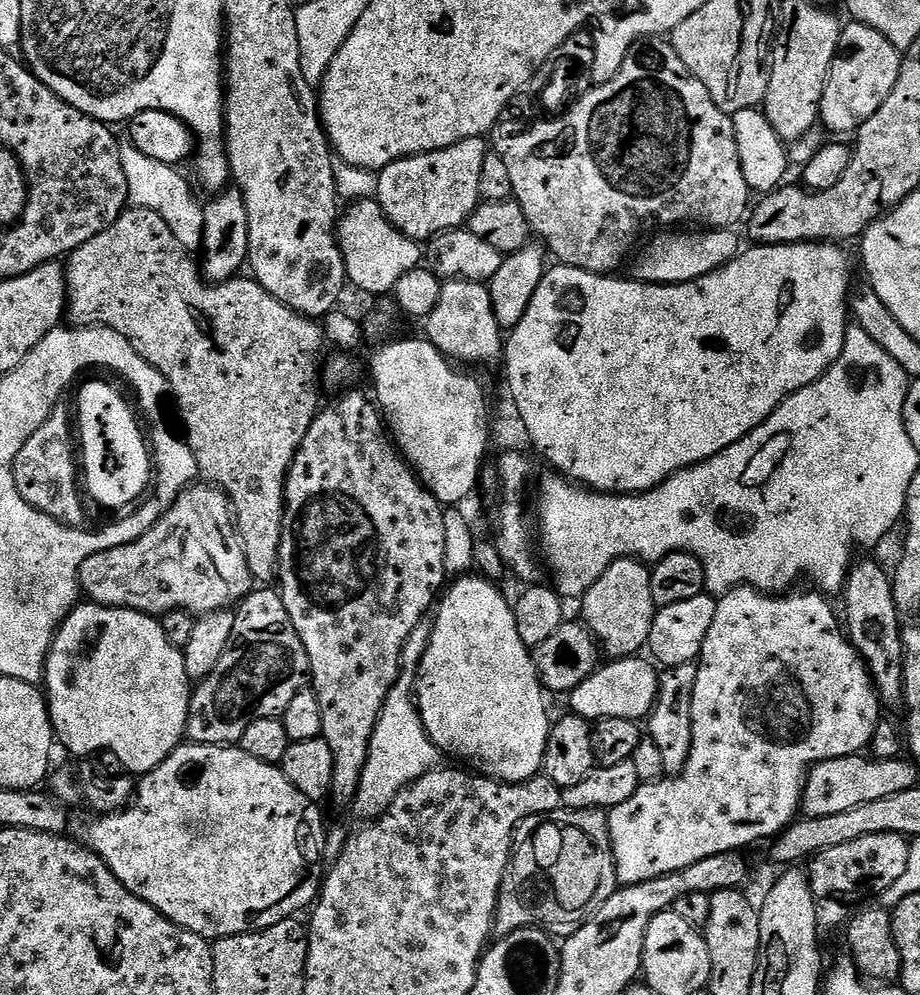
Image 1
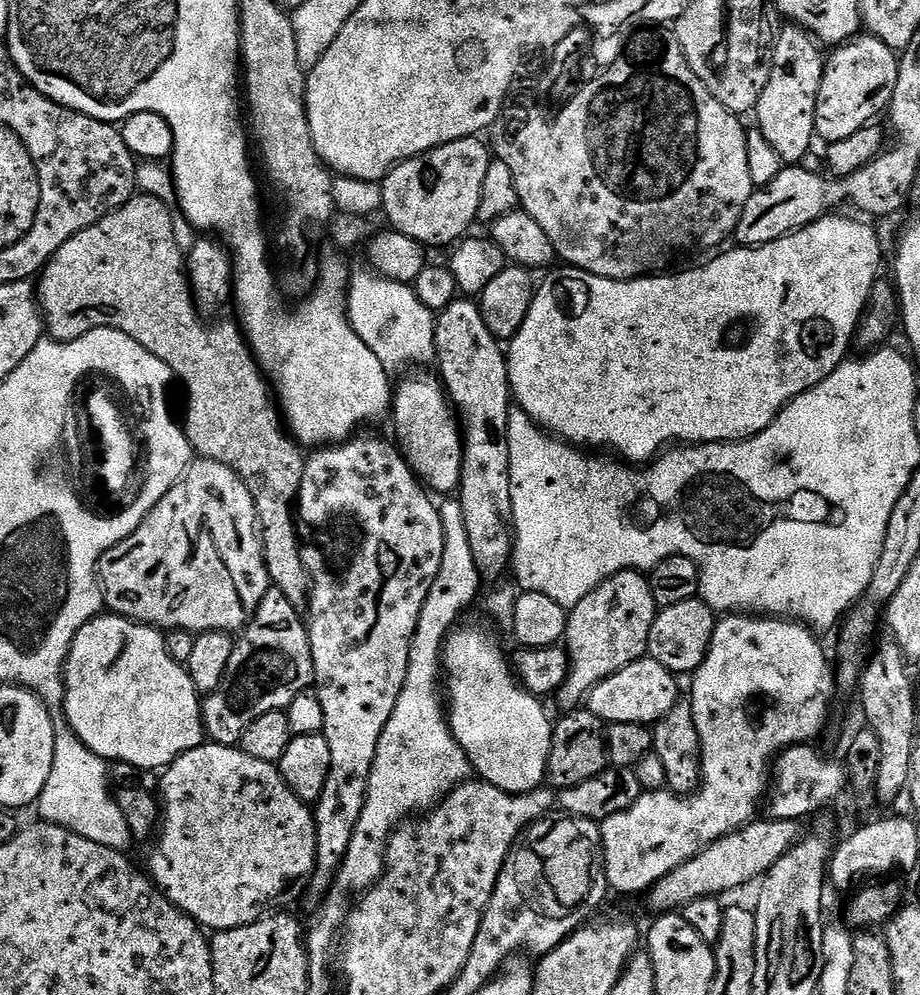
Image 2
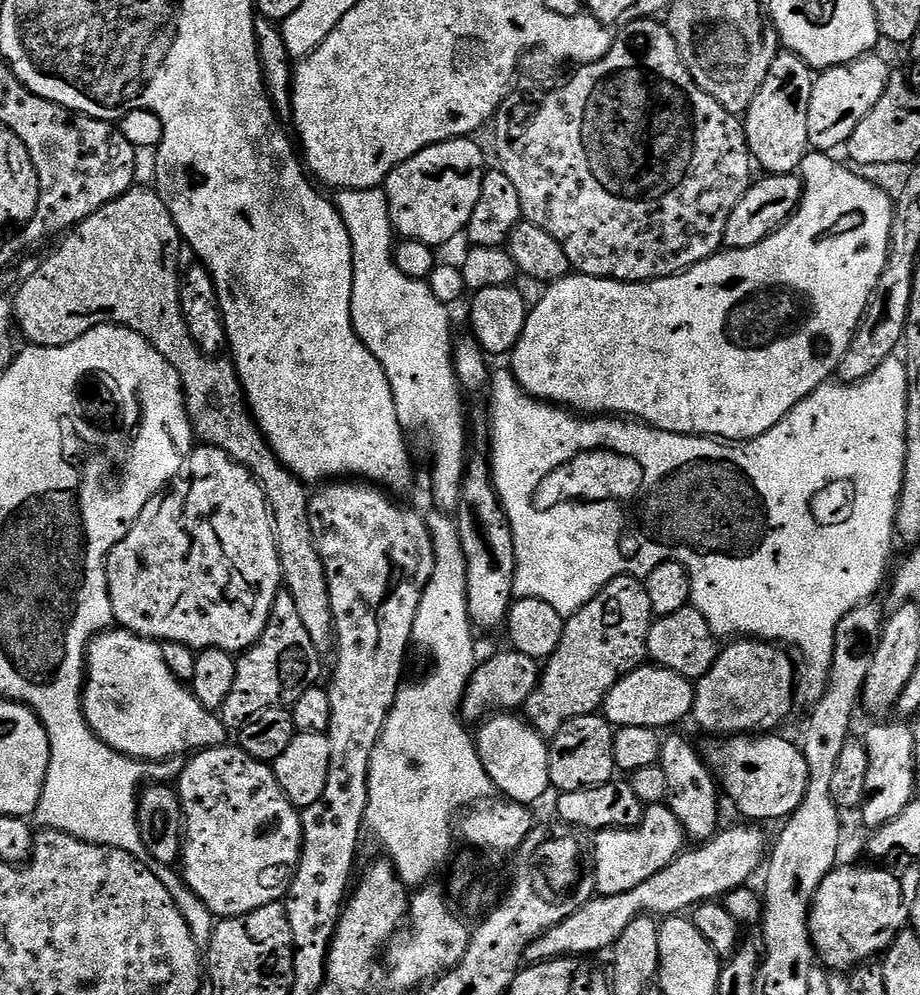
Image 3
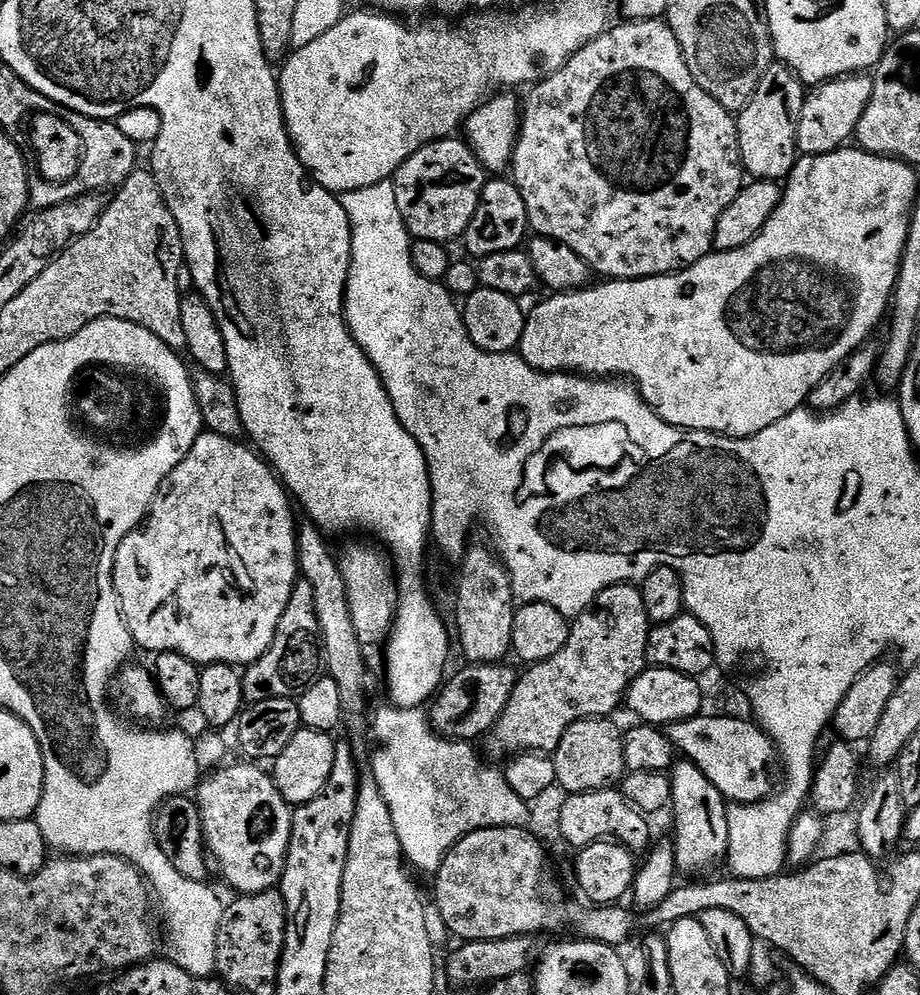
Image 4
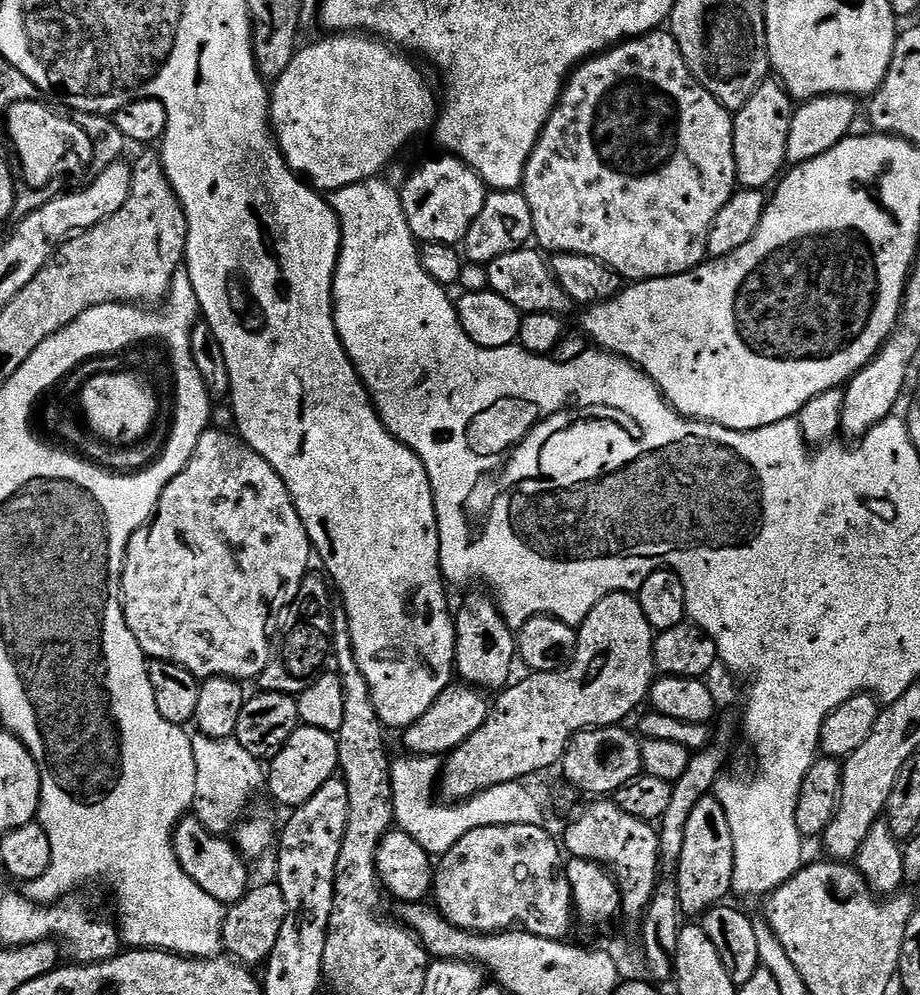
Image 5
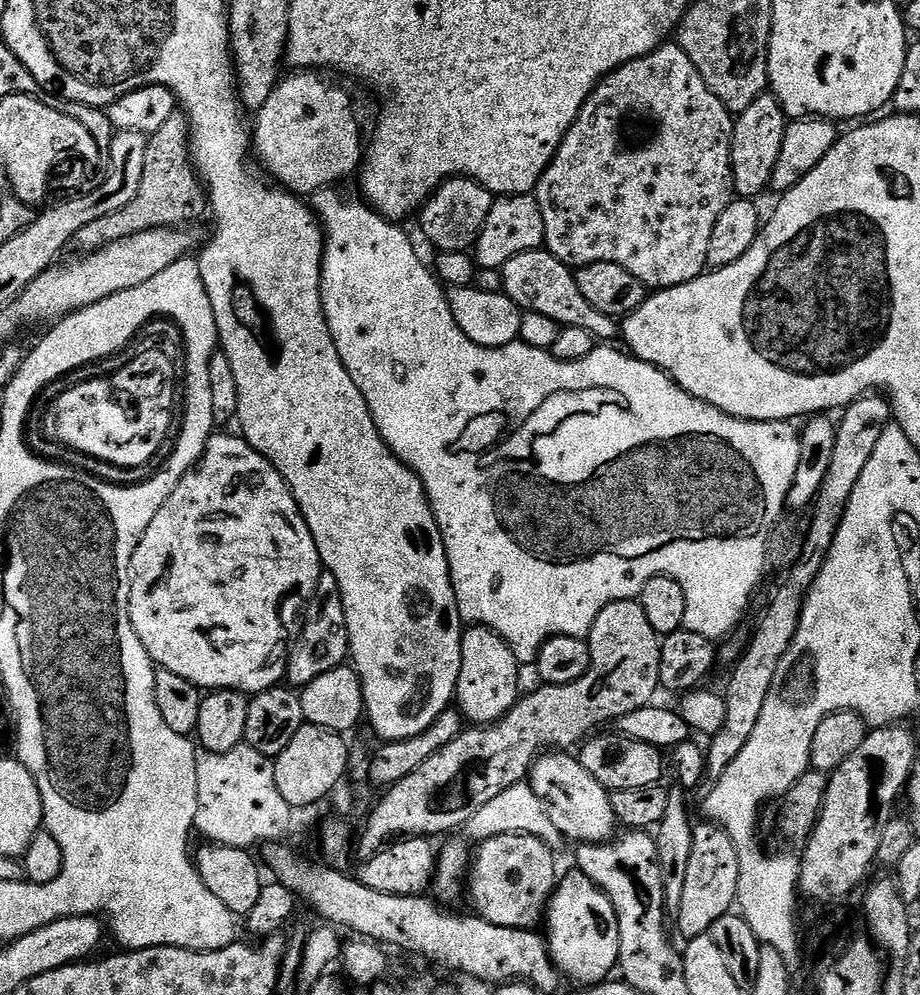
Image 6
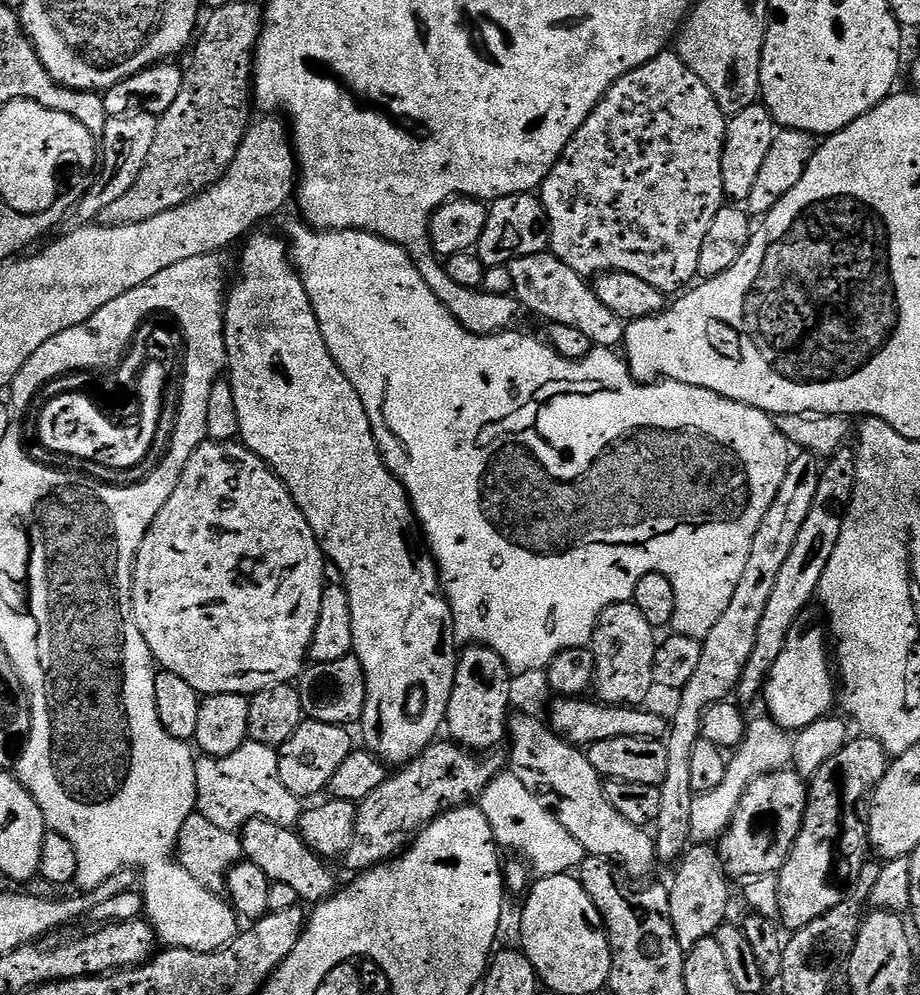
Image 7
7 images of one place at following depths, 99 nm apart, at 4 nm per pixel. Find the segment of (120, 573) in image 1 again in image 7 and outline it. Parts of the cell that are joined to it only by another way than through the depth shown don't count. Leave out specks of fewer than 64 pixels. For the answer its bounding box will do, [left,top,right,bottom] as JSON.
[132,439,326,697]

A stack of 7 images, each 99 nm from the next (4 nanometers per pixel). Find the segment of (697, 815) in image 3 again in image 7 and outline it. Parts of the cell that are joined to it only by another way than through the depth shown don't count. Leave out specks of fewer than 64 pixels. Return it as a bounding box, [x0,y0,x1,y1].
[668,842,730,950]

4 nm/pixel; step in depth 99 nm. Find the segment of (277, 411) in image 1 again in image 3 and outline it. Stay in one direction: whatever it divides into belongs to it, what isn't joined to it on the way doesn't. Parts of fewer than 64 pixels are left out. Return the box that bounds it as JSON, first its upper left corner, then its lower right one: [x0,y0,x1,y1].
[14,187,336,654]

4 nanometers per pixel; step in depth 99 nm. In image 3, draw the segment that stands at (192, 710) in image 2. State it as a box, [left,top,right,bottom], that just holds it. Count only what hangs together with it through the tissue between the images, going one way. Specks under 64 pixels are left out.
[84,630,230,762]

